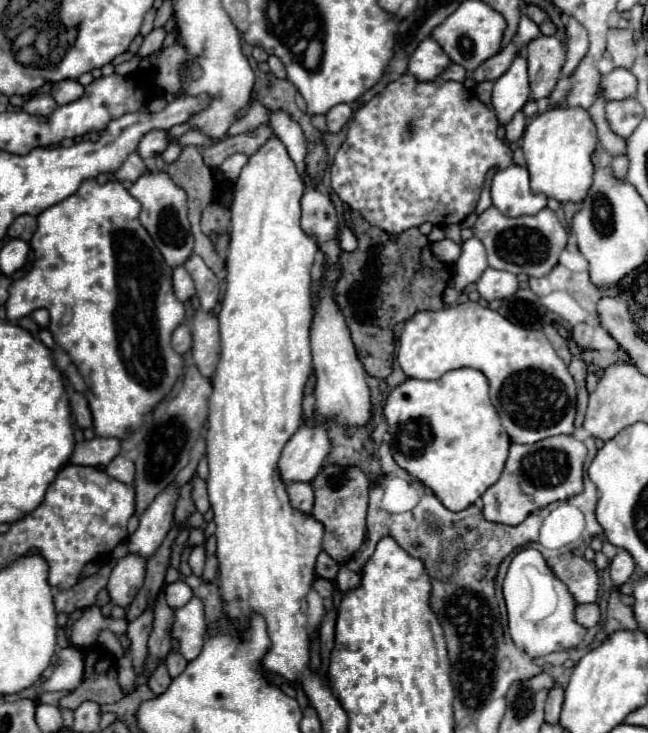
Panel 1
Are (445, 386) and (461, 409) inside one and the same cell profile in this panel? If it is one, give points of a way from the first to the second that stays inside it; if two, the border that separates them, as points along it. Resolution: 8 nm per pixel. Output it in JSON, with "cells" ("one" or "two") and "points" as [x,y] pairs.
{"cells":"one","points":[[446,403]]}

